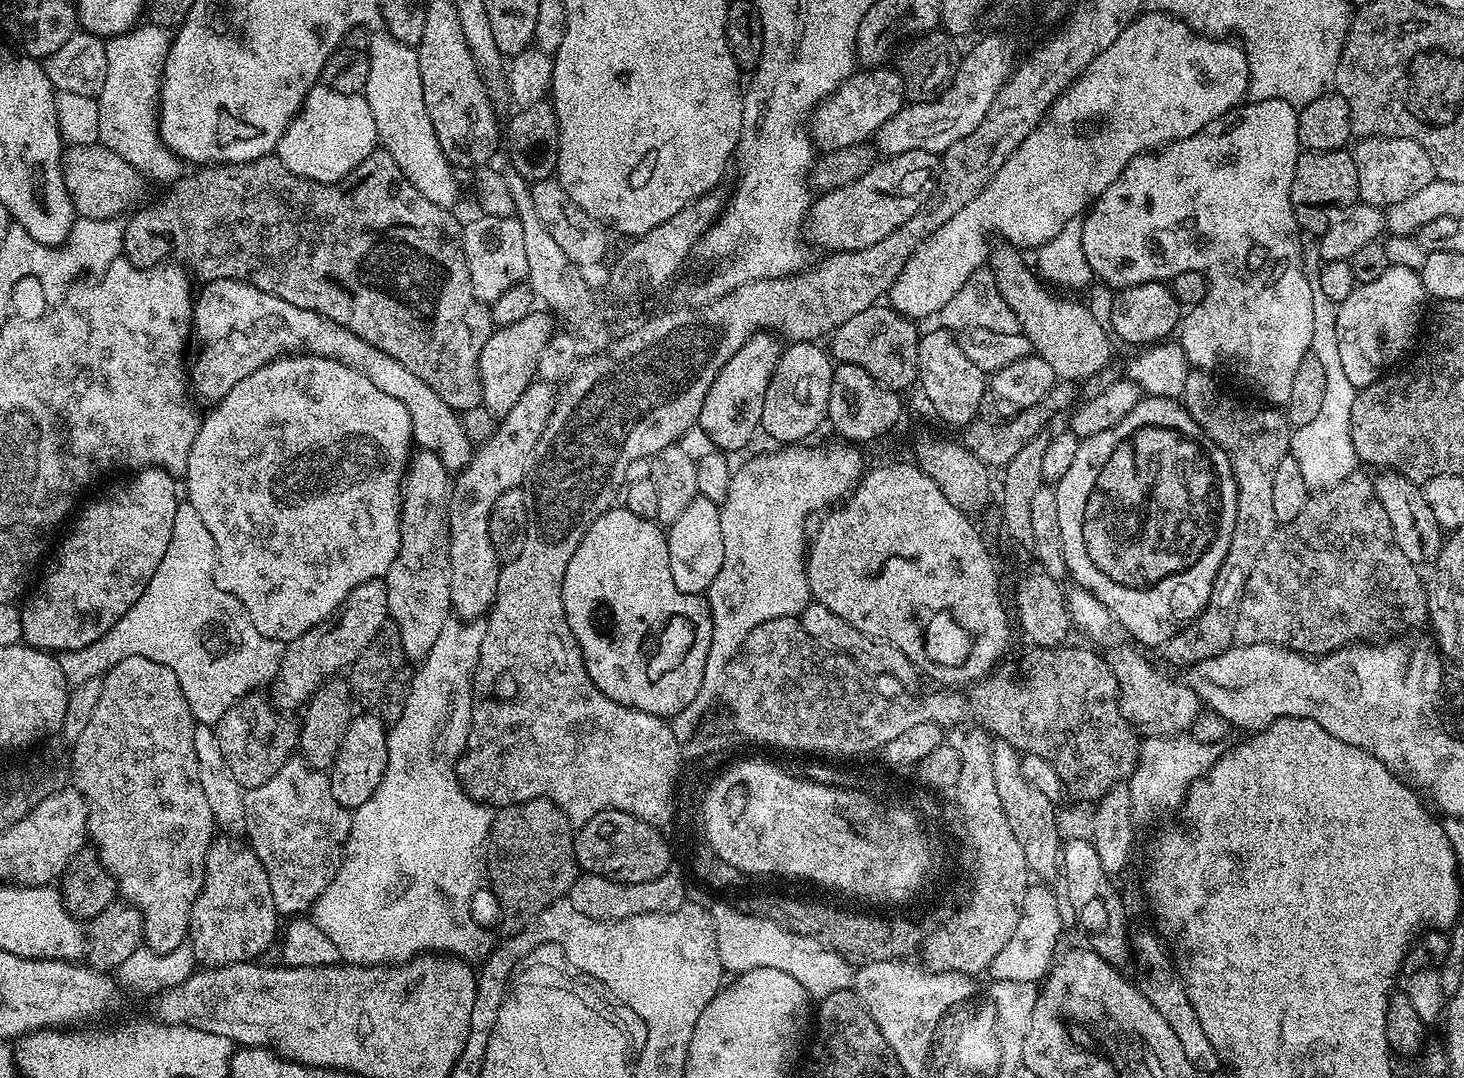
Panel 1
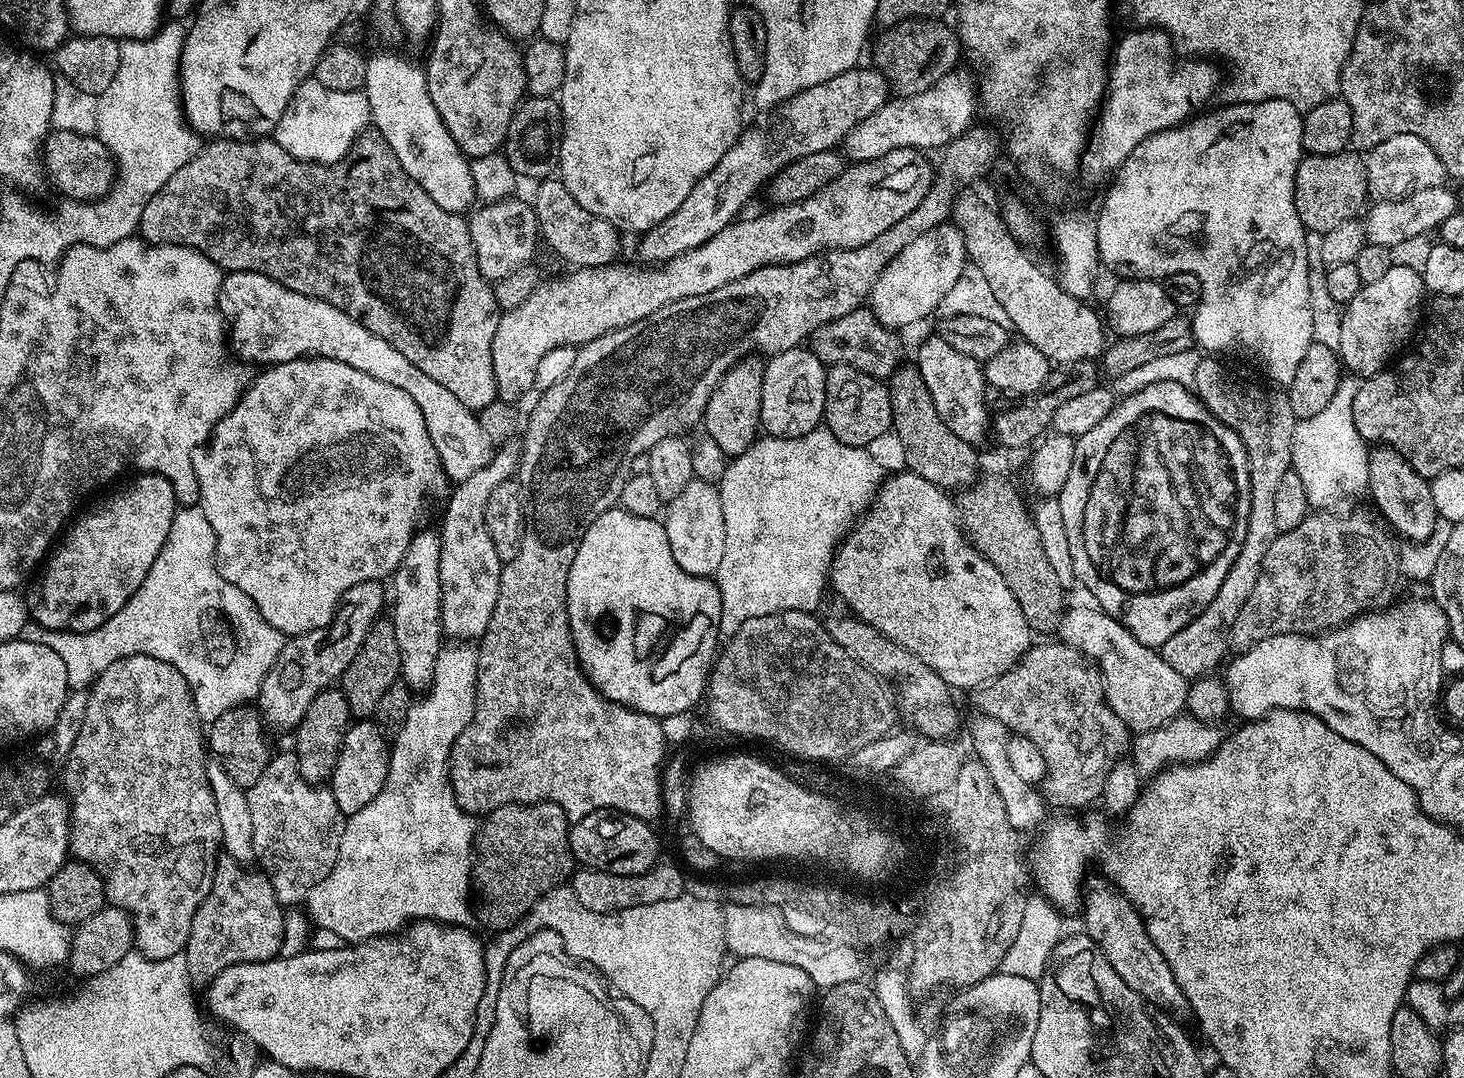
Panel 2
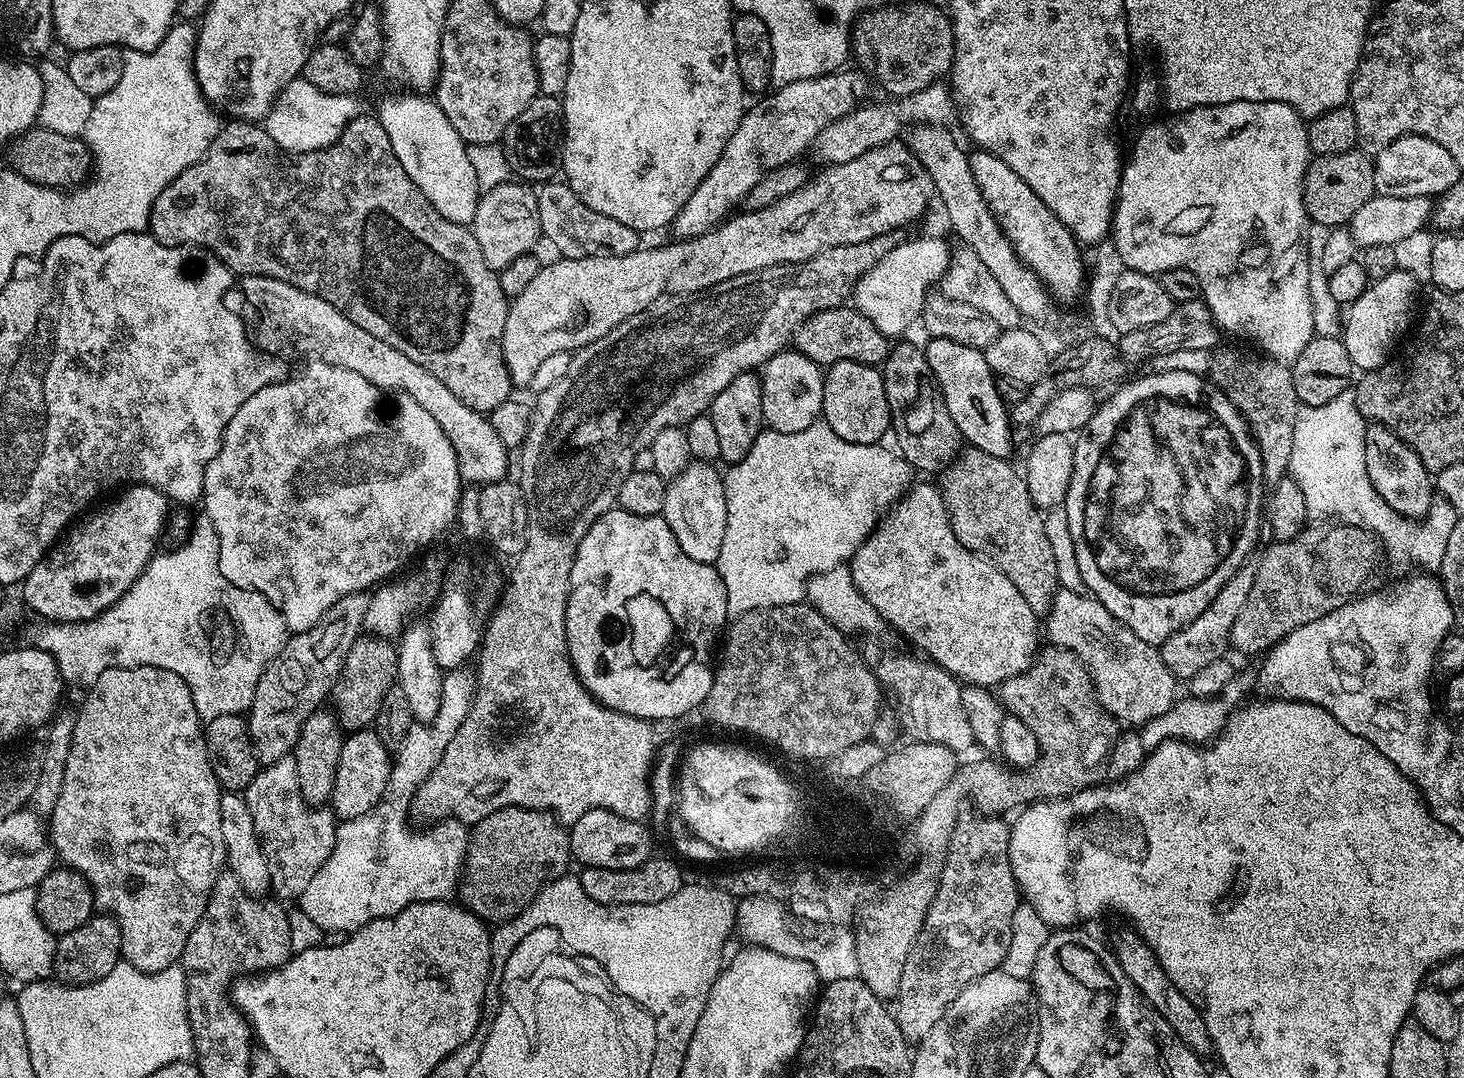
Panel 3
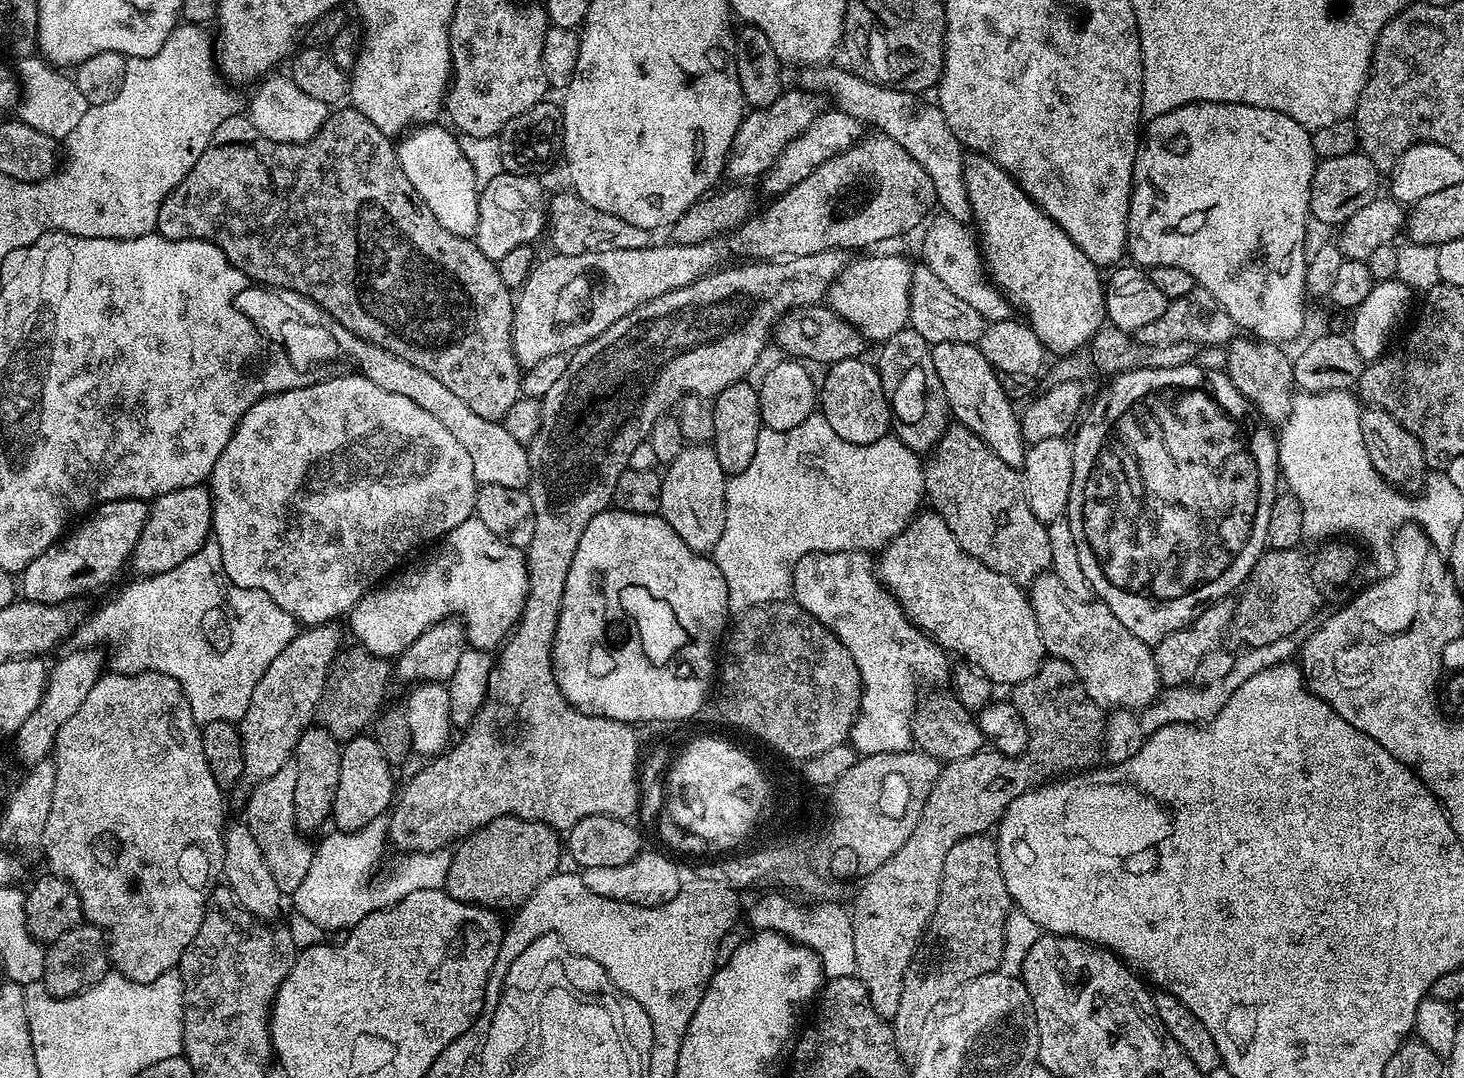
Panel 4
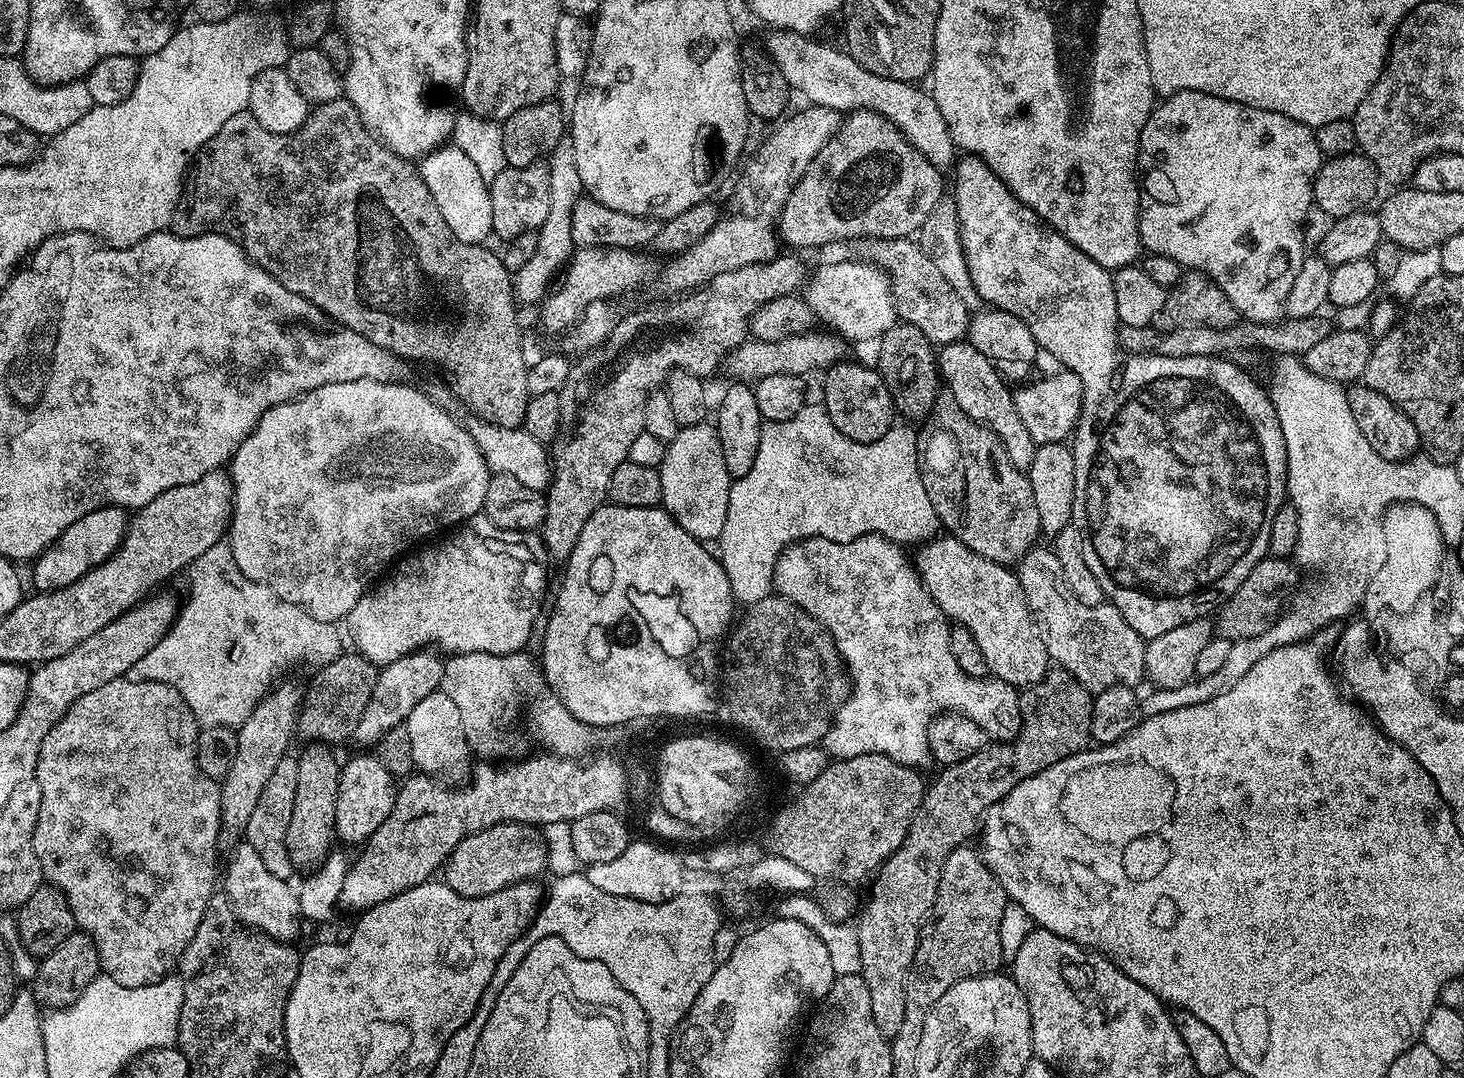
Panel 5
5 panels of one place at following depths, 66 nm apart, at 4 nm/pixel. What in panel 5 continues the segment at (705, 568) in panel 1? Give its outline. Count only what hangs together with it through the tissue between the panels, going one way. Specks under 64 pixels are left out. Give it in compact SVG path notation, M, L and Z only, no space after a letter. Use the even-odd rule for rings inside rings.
M701 422L681 427L672 440L667 441L664 460L660 463L662 482L662 507L669 512L695 540L719 541L722 526L726 522L726 506L730 502L733 477L726 470L726 458L722 454L722 442L718 438L715 423Z

